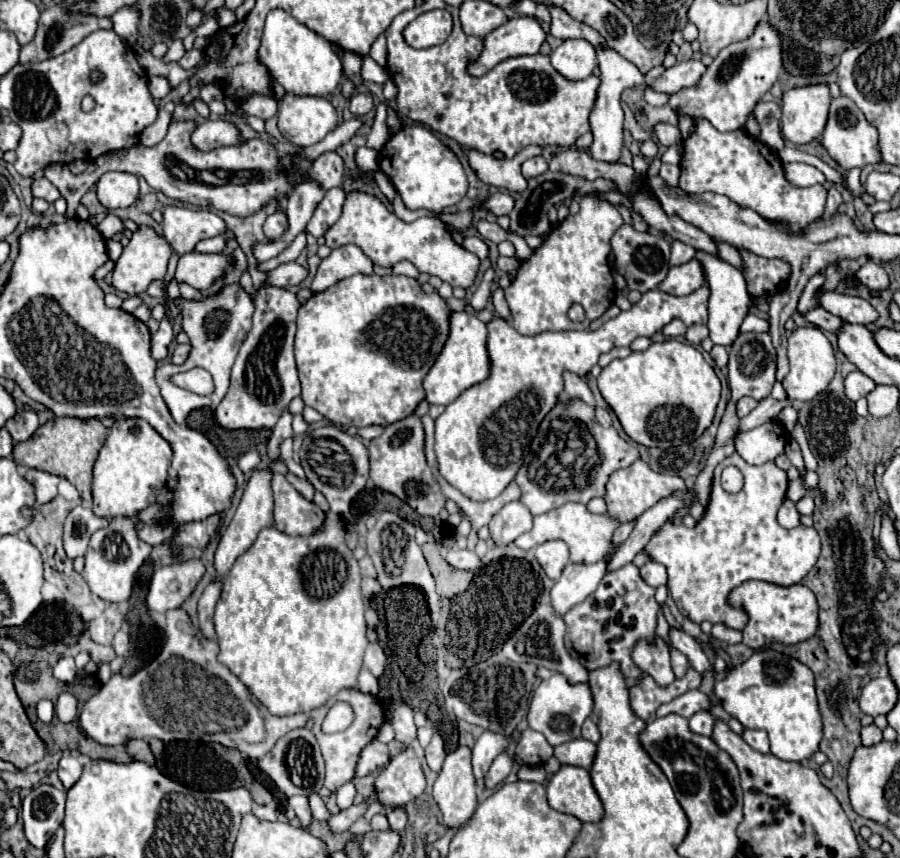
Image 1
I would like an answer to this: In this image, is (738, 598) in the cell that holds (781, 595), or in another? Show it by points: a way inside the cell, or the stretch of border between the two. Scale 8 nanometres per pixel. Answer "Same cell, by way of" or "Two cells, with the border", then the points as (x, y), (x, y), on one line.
Same cell, by way of (759, 588), (737, 596)

